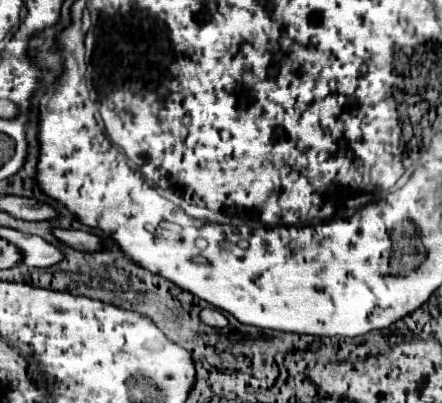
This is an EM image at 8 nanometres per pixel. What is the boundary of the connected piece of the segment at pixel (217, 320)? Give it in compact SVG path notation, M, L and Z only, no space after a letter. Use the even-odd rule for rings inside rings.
M216 307L202 309L200 319L202 319L206 325L212 325L212 327L226 327L226 325L228 325L228 319L226 319Z

